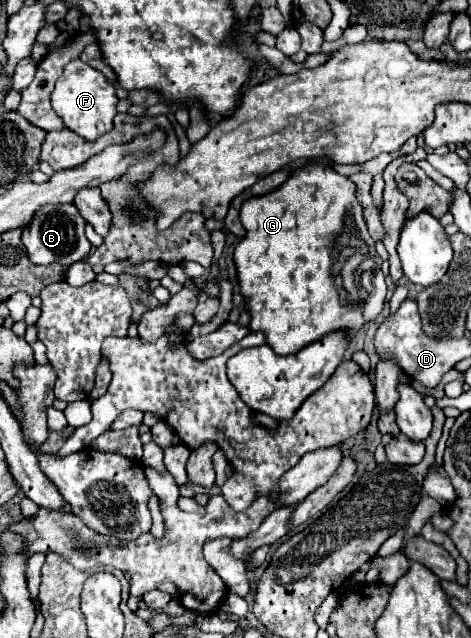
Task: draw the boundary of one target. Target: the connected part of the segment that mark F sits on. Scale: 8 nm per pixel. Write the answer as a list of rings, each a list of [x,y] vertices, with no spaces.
[[[80,59],[70,61],[64,67],[64,73],[56,81],[52,93],[52,107],[62,117],[64,125],[88,141],[94,141],[100,135],[112,131],[112,121],[118,113],[116,105],[118,105],[116,87],[98,69],[82,63]]]

